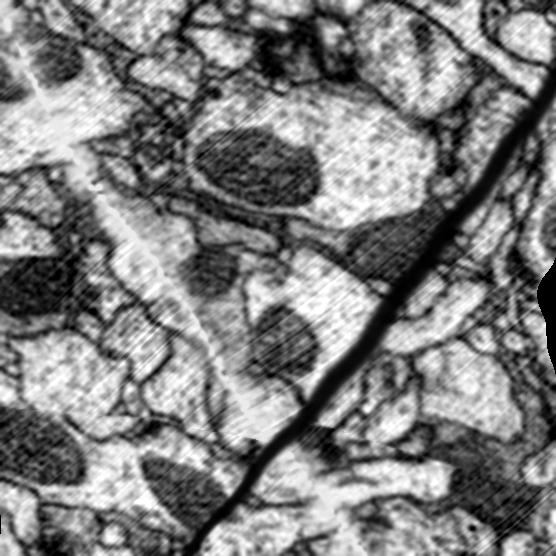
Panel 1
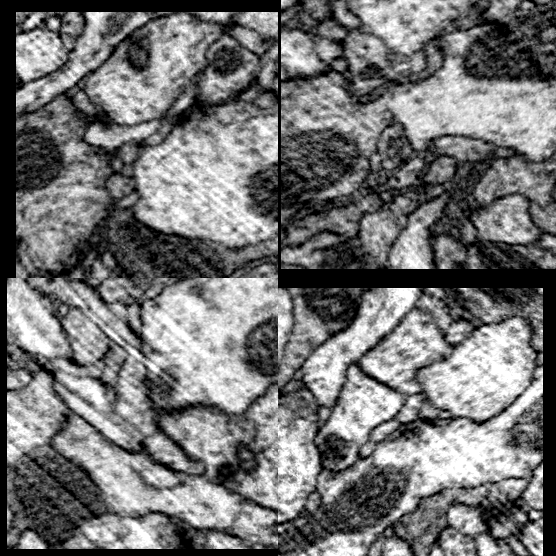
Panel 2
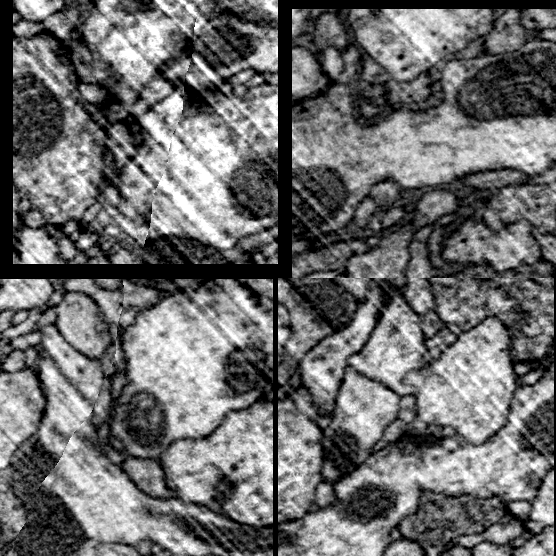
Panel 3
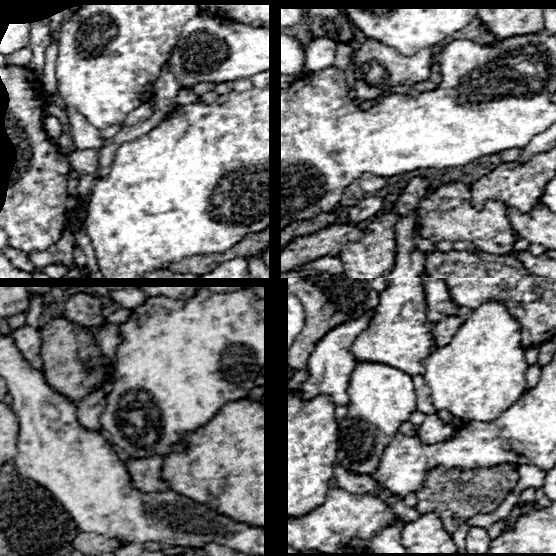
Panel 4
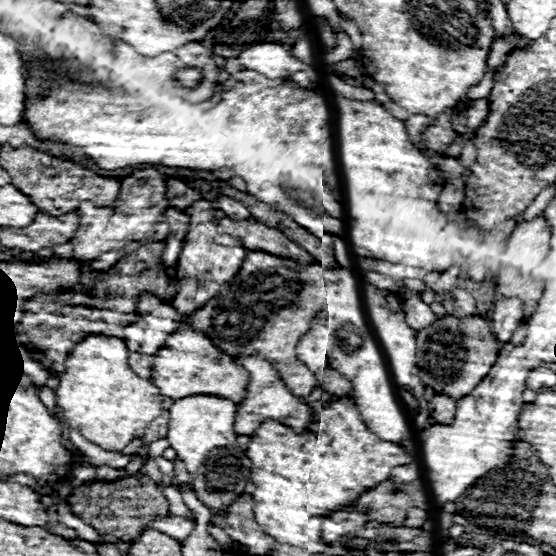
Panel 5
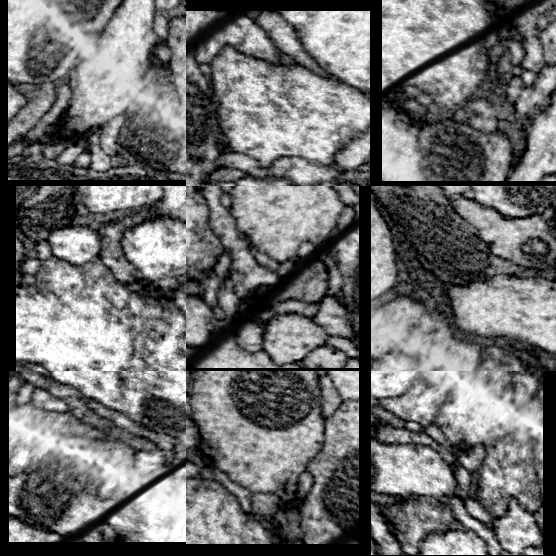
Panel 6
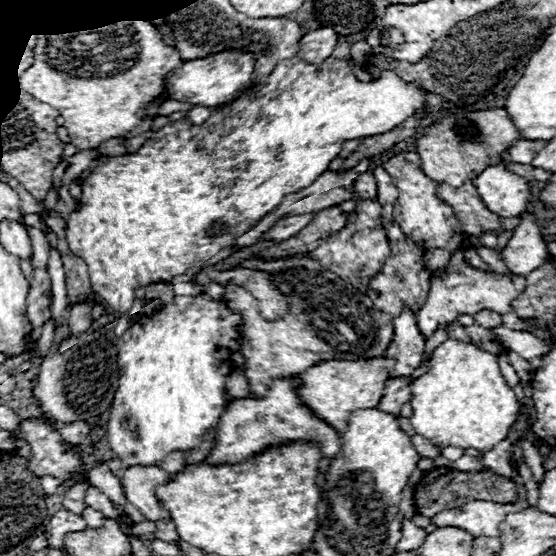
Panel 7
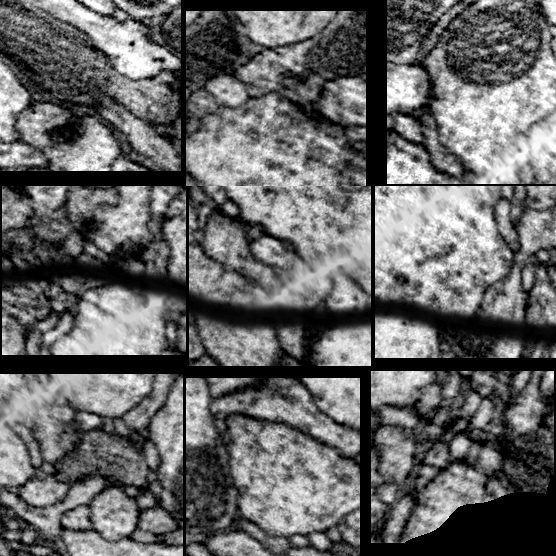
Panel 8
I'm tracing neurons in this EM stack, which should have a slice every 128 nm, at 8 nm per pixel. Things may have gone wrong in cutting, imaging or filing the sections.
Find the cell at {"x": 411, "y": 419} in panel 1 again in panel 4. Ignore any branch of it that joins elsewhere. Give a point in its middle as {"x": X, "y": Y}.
{"x": 26, "y": 339}

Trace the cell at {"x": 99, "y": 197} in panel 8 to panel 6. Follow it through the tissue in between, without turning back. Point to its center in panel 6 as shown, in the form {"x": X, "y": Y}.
{"x": 419, "y": 405}

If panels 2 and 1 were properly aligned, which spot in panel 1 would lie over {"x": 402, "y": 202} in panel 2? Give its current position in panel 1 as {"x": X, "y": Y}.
{"x": 147, "y": 210}

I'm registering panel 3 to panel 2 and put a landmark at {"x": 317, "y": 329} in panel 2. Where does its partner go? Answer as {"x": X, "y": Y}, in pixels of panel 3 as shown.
{"x": 316, "y": 326}

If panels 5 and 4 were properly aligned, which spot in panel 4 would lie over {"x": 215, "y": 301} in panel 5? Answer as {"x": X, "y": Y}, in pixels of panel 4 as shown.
{"x": 369, "y": 284}

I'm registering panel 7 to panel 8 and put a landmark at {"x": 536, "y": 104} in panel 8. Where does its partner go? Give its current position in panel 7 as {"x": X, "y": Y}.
{"x": 40, "y": 95}

